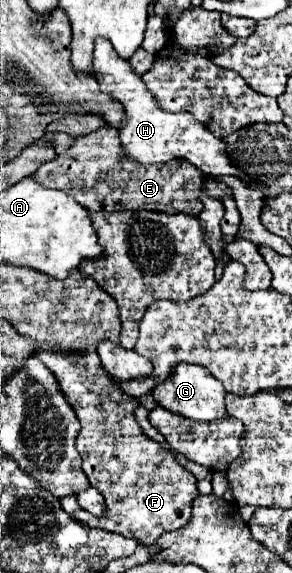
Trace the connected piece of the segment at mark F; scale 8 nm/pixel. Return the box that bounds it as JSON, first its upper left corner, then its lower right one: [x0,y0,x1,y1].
[40,351,198,545]

